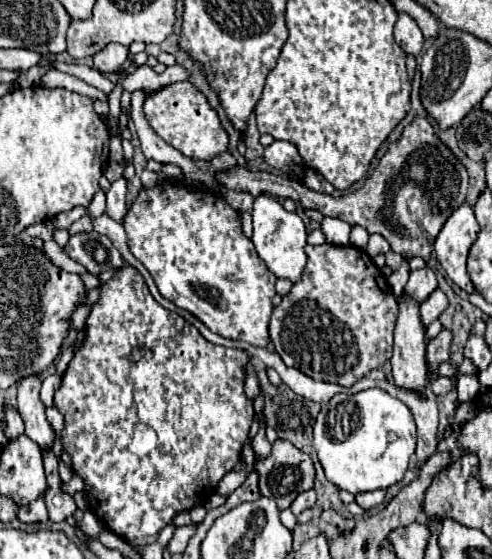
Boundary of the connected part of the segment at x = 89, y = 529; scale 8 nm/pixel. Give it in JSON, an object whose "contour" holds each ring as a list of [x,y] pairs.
{"contour":[[[84,511],[84,519],[80,523],[80,529],[90,537],[98,537],[98,533],[102,531],[102,523],[96,519],[96,515],[92,511]]]}

